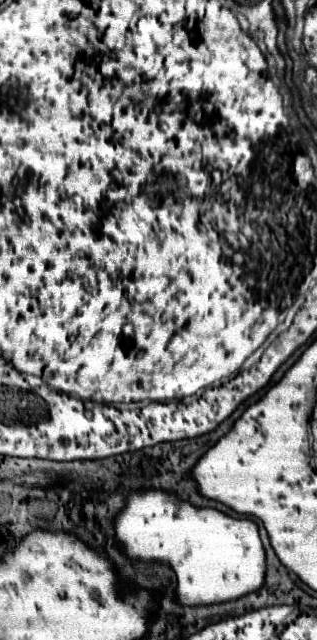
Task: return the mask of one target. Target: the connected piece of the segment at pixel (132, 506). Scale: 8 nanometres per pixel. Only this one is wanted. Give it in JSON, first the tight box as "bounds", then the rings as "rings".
{"bounds":[115,493,265,605],"rings":[[[129,493],[127,507],[115,517],[115,537],[133,559],[169,563],[177,575],[177,601],[183,605],[231,601],[263,585],[265,551],[253,521],[233,519],[215,509],[177,505],[167,493]]]}

